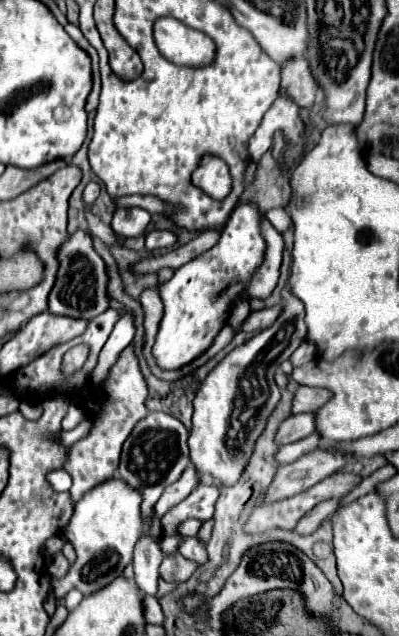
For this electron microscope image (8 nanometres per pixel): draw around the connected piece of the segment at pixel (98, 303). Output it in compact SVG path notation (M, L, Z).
M77 230L59 250L59 272L57 282L49 294L49 312L57 316L69 316L69 318L81 318L81 320L93 320L101 312L109 308L109 296L107 296L107 270L103 258L95 252L91 236L83 230Z

